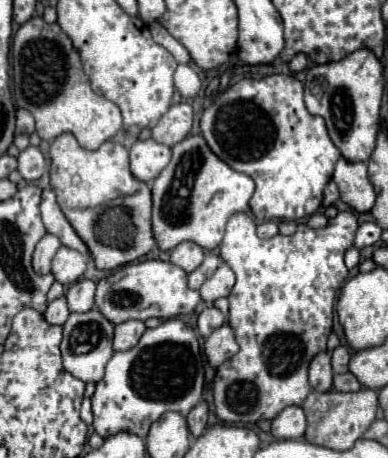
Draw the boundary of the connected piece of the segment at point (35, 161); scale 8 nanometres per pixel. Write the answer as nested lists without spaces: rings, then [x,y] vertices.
[[[27,147],[25,151],[21,151],[17,161],[19,161],[17,169],[25,181],[37,181],[45,171],[43,153],[37,147]]]

